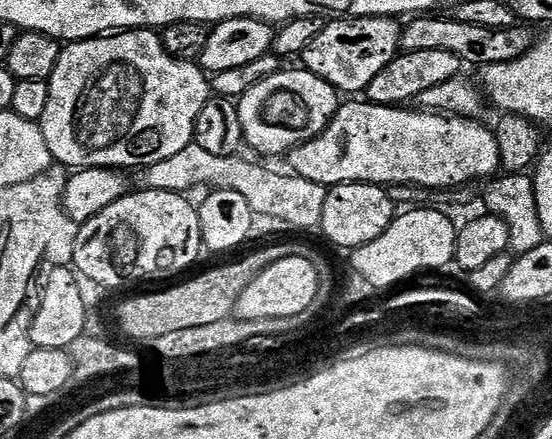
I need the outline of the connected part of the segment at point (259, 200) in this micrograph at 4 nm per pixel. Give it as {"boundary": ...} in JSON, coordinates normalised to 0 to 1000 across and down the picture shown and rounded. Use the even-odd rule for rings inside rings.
{"boundary":[[[348,323],[326,349],[313,351],[312,360],[261,385],[261,421],[266,428],[326,442],[341,440],[342,431],[368,421],[391,435],[415,431],[444,451],[460,490],[505,497],[534,524],[576,517],[592,449],[591,421],[562,415],[560,408],[524,392],[509,396],[437,358],[429,351],[411,355],[373,349],[364,333]]]}

